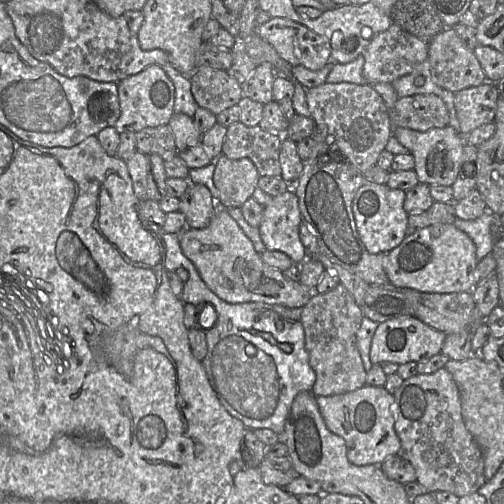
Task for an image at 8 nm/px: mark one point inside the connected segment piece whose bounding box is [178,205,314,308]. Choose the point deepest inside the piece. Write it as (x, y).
(225, 258)

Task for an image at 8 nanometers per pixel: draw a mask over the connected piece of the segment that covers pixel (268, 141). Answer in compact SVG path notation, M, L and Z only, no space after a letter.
M240 121L227 127L222 155L231 160L248 158L260 176L280 177L280 145L283 135L267 132L257 126L249 127Z

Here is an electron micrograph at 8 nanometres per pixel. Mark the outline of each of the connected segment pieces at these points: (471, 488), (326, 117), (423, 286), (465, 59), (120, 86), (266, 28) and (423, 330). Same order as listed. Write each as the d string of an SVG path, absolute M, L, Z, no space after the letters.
M444 367L432 374L418 373L404 380L393 396L394 428L401 443L397 455L412 464L416 482L429 493L446 491L459 498L477 492L486 482L483 453L464 424L453 376Z
M349 82L323 83L306 89L309 116L318 130L325 130L332 143L346 156L344 163L361 173L376 165L385 149L393 128L388 109L379 93L370 84L358 85Z
M434 224L407 235L394 249L387 253L386 274L397 289L415 289L428 293L468 292L475 287L475 268L478 264L476 246L472 239L454 224Z
M446 28L429 42L428 59L433 82L453 93L486 80L474 50L465 45L453 28Z
M150 65L139 73L126 77L117 83L117 90L121 112L114 128L119 134L167 125L174 114L174 85L161 66Z
M272 17L258 25L256 33L292 67L303 66L317 71L329 62L330 45L327 39L287 18Z
M414 316L391 319L378 325L371 342L370 361L373 365L387 362L401 365L428 360L441 353L446 336Z

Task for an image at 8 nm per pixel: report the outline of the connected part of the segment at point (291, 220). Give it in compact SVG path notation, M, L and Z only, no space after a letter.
M292 187L273 197L264 207L258 227L266 249L285 253L296 265L303 263L307 254L299 235L301 222L298 198Z

